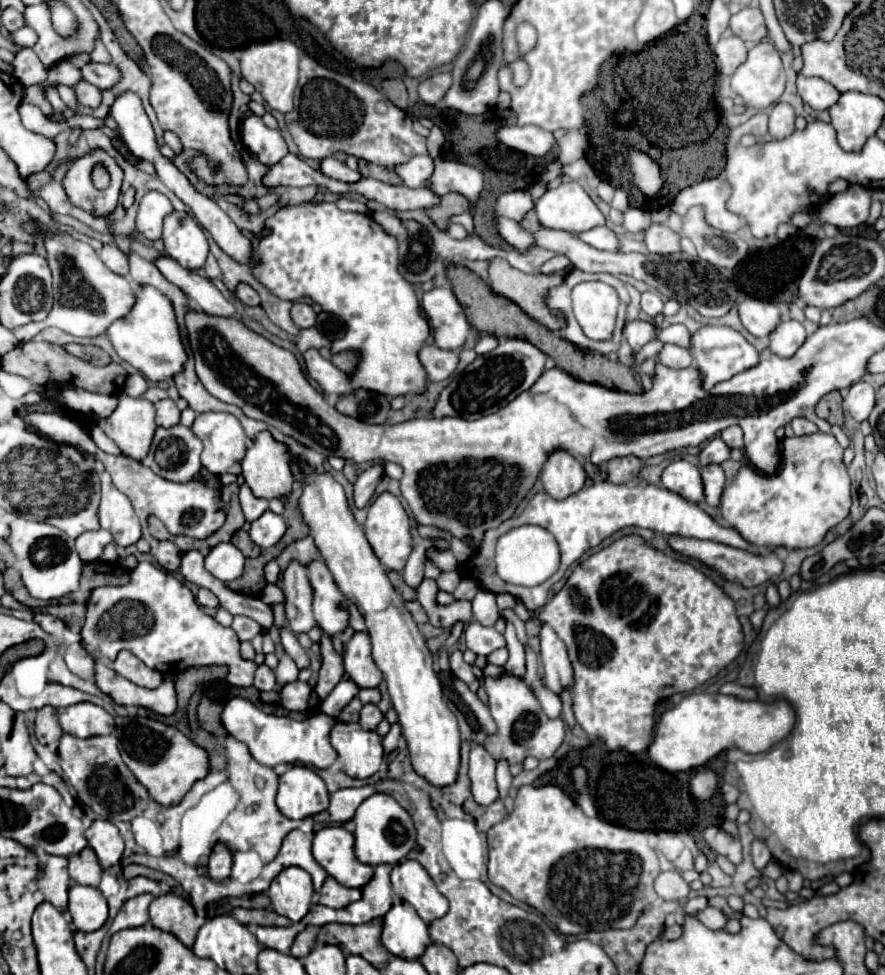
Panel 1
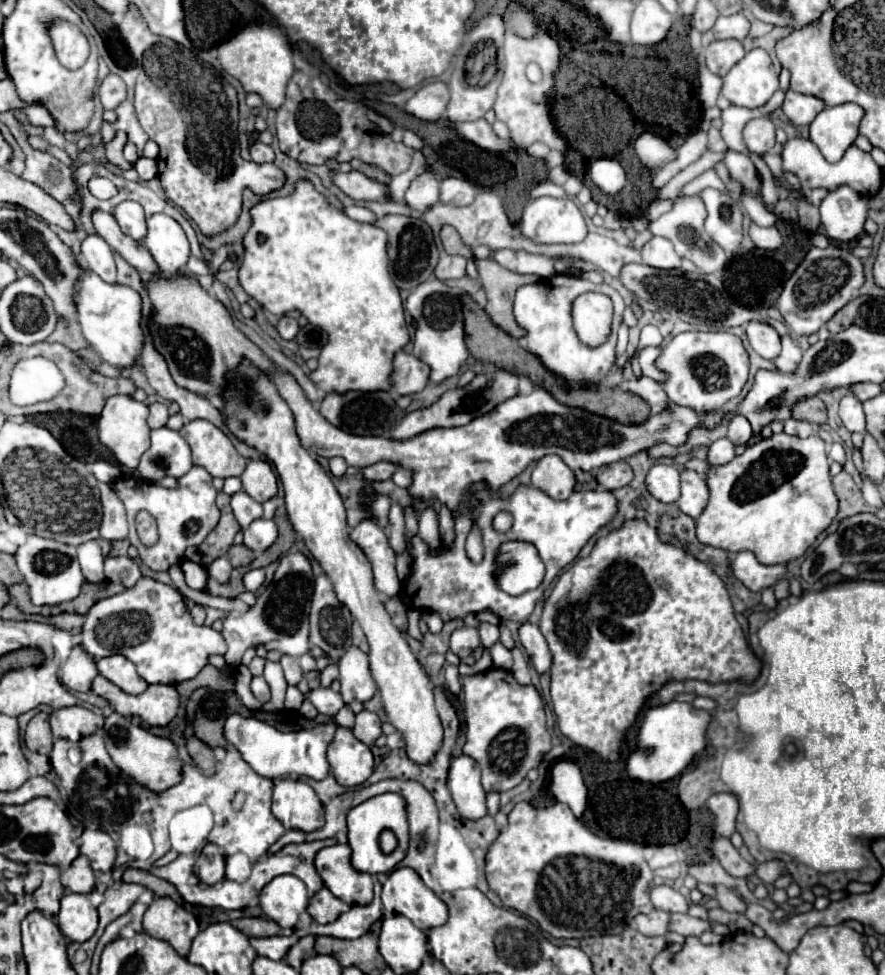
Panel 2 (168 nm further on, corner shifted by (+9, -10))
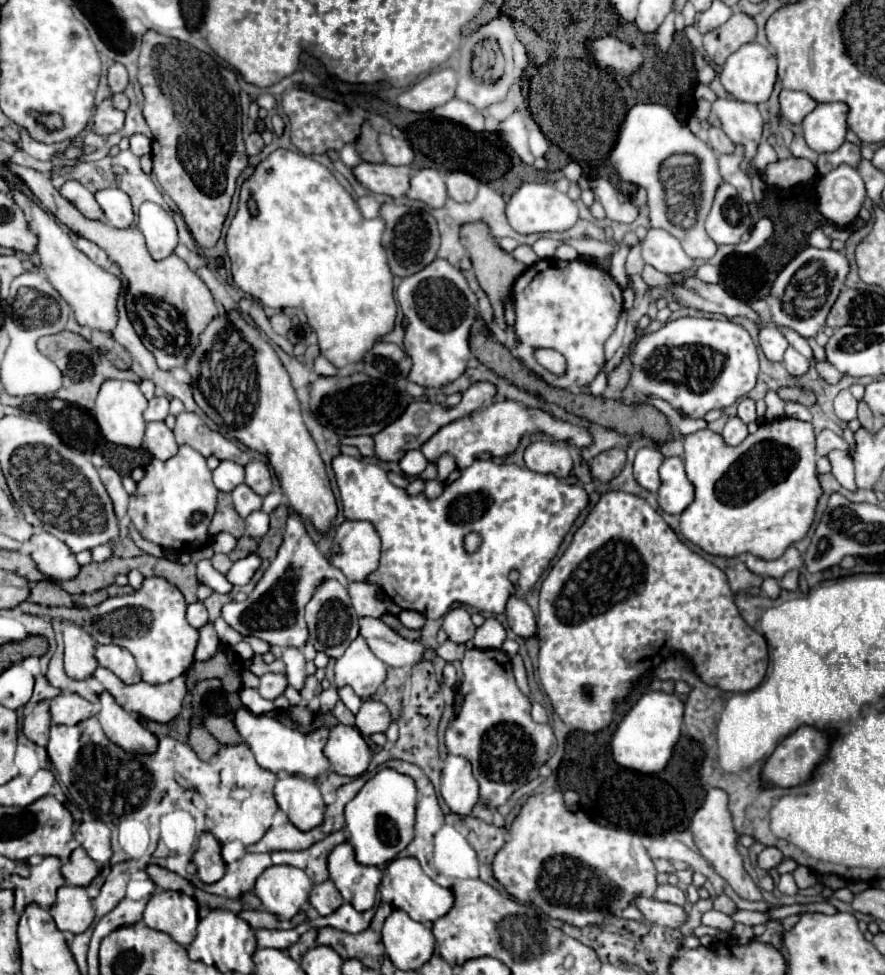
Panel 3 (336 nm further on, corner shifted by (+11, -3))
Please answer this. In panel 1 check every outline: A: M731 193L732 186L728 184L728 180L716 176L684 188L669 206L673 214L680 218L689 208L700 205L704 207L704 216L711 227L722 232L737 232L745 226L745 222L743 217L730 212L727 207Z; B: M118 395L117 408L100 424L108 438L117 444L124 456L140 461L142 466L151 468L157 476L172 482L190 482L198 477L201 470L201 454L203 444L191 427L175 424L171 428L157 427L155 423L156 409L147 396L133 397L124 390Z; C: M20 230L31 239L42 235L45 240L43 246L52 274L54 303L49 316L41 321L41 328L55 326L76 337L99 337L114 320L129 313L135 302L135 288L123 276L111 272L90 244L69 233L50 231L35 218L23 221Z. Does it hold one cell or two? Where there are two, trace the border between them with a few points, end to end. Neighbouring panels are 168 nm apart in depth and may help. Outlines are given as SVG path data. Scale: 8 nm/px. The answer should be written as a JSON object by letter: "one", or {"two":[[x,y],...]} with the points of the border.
{"A":"one","B":{"two":[[158,427],[153,434],[148,452],[139,460]]},"C":"one"}

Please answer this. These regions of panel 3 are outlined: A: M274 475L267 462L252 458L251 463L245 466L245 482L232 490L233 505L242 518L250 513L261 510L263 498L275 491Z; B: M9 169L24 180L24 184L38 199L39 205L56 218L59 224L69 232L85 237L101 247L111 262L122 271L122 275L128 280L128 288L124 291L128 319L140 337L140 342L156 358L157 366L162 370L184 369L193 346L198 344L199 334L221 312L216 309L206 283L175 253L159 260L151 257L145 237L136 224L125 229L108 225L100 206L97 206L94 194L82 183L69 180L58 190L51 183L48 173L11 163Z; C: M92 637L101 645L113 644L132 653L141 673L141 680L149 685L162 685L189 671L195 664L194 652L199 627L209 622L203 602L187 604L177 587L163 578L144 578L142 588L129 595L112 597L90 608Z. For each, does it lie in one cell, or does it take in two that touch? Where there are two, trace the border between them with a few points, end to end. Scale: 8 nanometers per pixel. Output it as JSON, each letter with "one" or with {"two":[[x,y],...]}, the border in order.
{"A":{"two":[[244,483],[253,490],[262,498]]},"B":{"two":[[59,190],[84,215],[89,218],[104,220]]},"C":{"two":[[187,604],[185,618],[197,629]]}}

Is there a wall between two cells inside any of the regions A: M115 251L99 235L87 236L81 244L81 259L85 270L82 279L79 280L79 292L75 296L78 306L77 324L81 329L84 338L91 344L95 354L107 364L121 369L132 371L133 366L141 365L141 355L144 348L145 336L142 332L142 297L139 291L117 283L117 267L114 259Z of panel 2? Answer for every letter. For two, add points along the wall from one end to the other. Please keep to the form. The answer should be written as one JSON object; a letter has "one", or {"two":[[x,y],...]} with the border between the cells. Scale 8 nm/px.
{"A":{"two":[[85,267],[87,266],[105,281],[116,283]]}}

